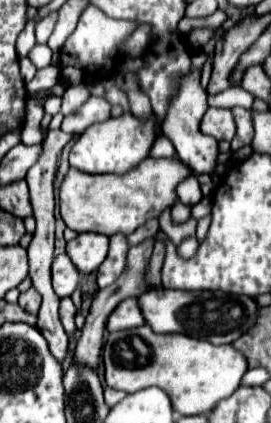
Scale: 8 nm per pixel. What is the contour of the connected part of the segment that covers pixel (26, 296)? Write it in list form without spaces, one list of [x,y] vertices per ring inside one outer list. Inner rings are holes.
[[[27,290],[27,292],[23,292],[21,296],[19,296],[19,306],[23,308],[23,310],[27,310],[27,312],[31,312],[31,314],[37,314],[39,312],[39,306],[41,306],[41,298],[39,298],[39,294],[35,294],[35,290]]]

